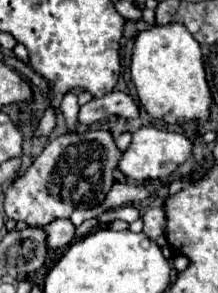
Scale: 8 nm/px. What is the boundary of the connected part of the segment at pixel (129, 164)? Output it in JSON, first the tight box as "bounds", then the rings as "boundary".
{"bounds":[118,127,194,181],"boundary":[[[140,127],[132,135],[132,143],[130,143],[128,151],[122,153],[122,159],[120,159],[118,167],[126,177],[130,177],[134,181],[160,179],[160,177],[172,175],[192,155],[192,147],[194,147],[194,143],[182,133],[160,131],[156,127]]]}

